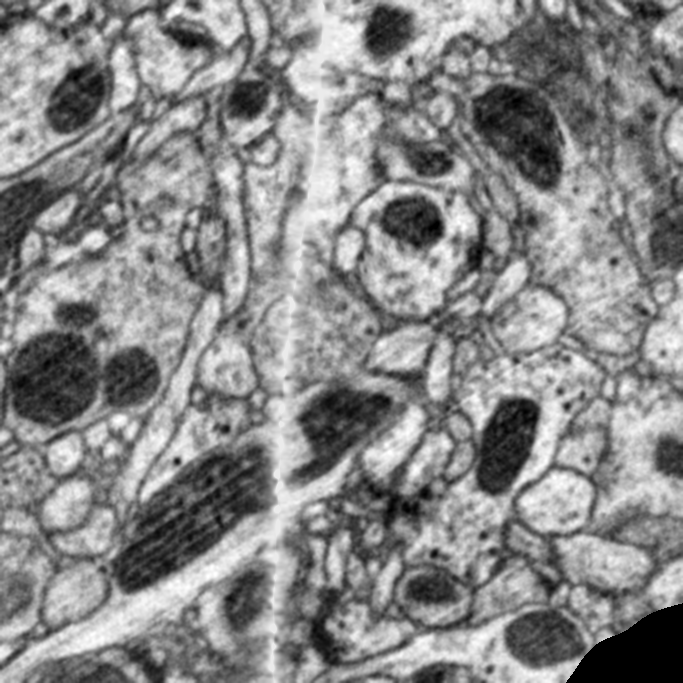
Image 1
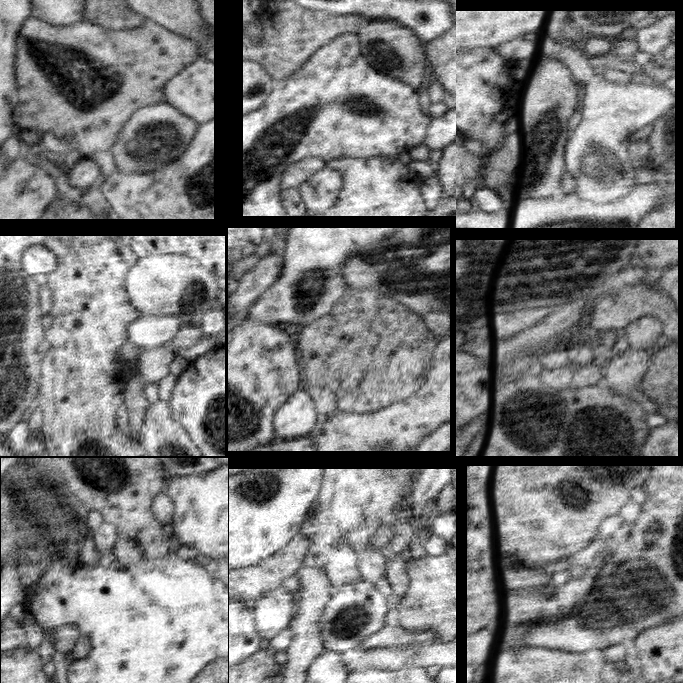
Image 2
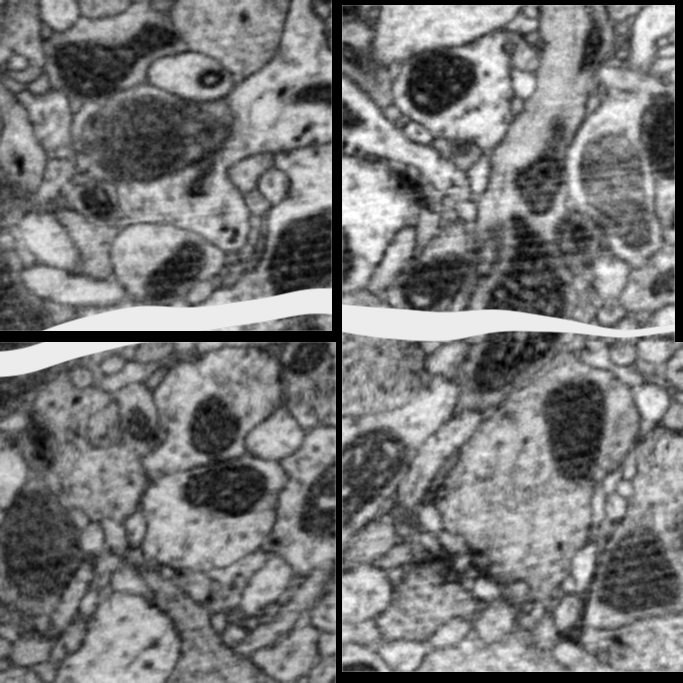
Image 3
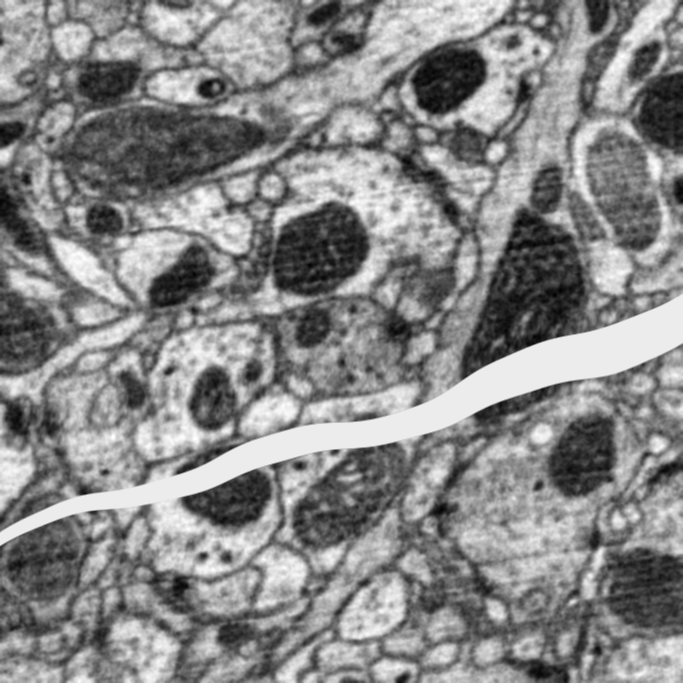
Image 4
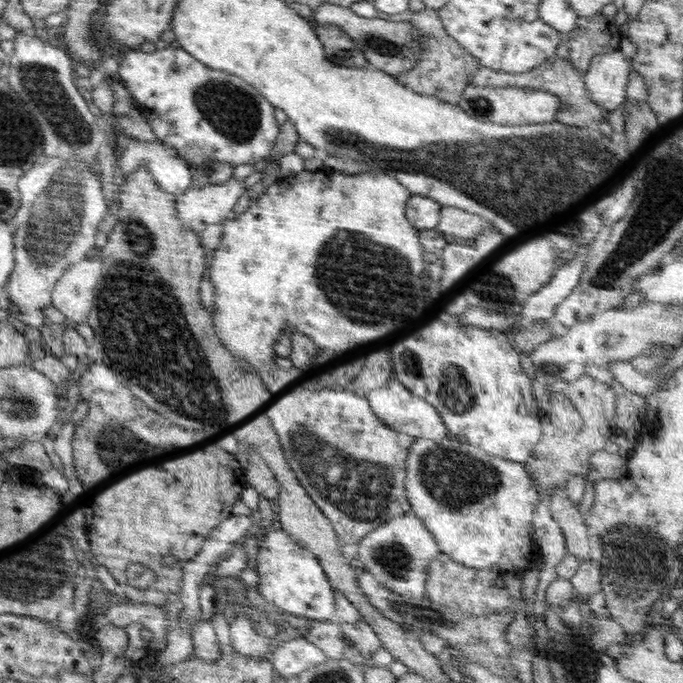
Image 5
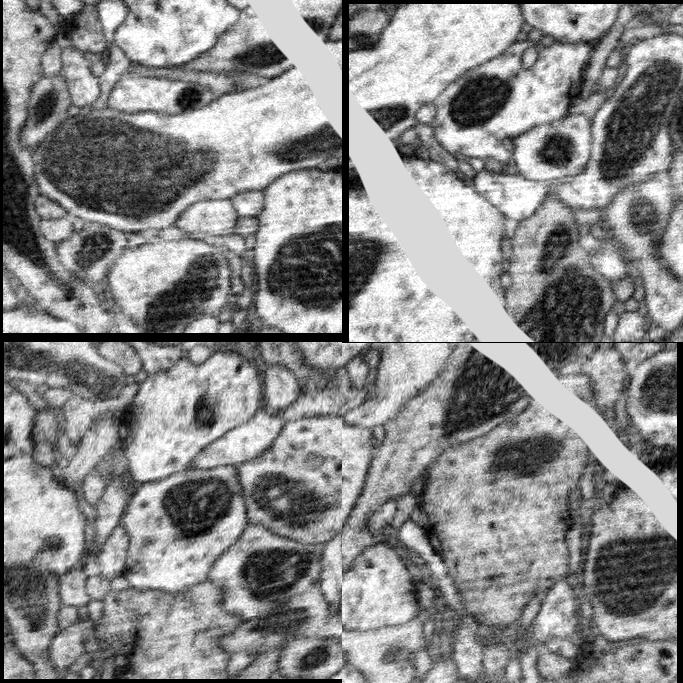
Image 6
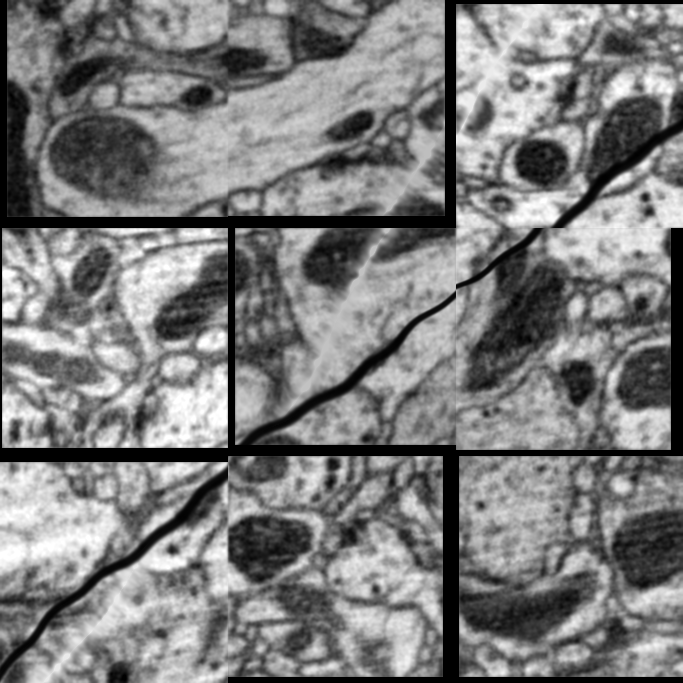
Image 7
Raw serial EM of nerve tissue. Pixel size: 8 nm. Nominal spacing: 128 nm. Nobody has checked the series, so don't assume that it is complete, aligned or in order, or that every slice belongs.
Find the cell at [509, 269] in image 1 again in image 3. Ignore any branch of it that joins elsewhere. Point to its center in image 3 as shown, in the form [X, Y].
[47, 282]

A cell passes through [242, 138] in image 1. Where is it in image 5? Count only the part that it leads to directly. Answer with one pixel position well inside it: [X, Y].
[289, 579]

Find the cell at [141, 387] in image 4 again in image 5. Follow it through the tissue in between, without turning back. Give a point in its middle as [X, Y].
[614, 335]

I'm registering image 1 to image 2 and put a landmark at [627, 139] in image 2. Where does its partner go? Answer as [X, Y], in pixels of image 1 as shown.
[156, 670]

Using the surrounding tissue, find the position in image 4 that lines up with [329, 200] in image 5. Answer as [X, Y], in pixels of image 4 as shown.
[354, 174]

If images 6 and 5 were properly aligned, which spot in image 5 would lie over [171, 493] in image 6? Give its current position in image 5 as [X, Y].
[492, 472]

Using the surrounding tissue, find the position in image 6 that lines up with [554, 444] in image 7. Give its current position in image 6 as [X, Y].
[552, 470]

